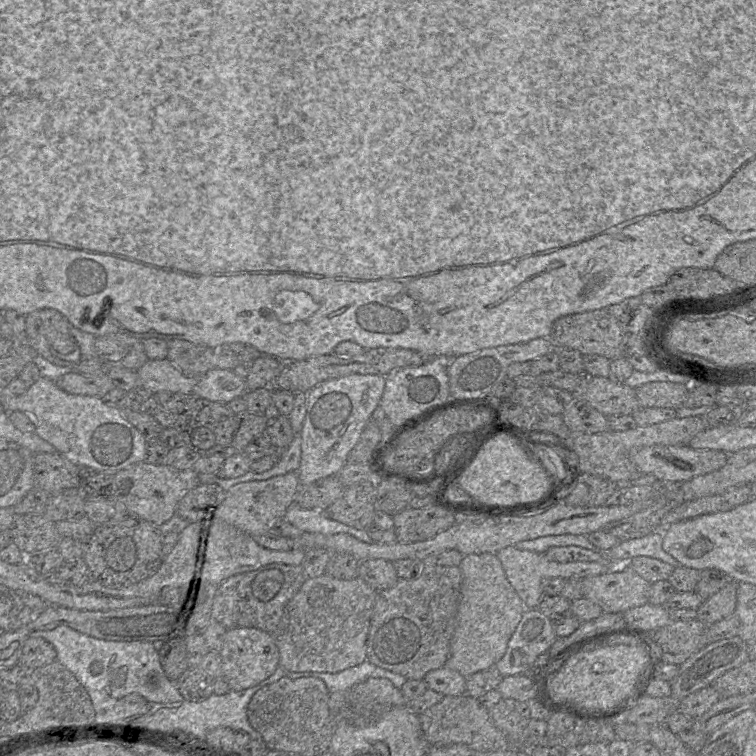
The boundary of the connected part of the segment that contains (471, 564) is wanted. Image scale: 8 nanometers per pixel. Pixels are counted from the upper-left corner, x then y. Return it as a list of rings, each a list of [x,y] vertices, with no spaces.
[[[495,553],[463,555],[460,601],[455,629],[445,667],[468,676],[491,667],[503,657],[508,642],[526,610],[521,598],[506,578]]]

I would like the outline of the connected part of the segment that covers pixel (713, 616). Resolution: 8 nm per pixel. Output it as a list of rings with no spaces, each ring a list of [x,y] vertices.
[[[729,581],[726,586],[703,601],[696,609],[697,618],[706,625],[712,625],[735,613],[737,603],[737,582]]]

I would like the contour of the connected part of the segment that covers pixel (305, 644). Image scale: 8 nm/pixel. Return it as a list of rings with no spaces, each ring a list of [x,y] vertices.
[[[323,574],[318,577],[308,578],[296,595],[286,605],[281,621],[275,632],[272,633],[280,655],[280,666],[289,672],[337,673],[363,663],[365,660],[367,660],[367,638],[376,595],[377,591],[359,577],[353,578],[351,580],[342,580],[331,577],[328,574]]]

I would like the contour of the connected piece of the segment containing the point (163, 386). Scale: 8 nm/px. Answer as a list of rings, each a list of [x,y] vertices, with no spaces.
[[[149,359],[137,375],[140,387],[154,394],[172,392],[190,397],[197,383],[197,377],[184,375],[167,359]]]

